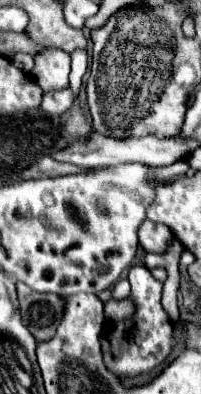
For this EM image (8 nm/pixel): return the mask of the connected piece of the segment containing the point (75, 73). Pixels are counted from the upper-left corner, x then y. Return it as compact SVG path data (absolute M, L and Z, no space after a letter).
M77 50L77 52L71 54L71 60L73 60L73 64L71 64L69 82L71 82L71 88L73 88L75 96L77 96L77 92L81 88L81 78L83 78L83 74L87 70L87 52L85 50Z

